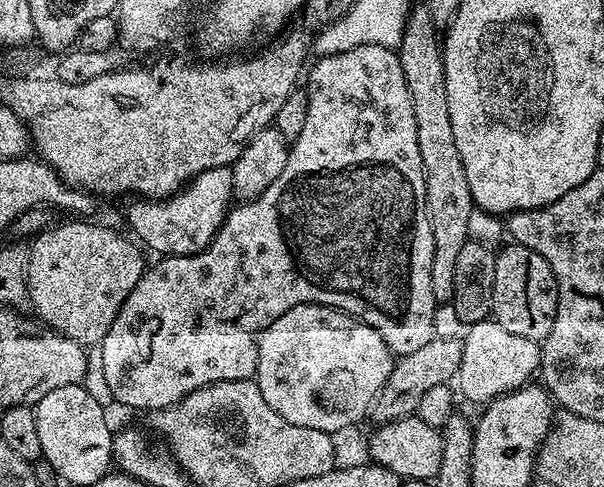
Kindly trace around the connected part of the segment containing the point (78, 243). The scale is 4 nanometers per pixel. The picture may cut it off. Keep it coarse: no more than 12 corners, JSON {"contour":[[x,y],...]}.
{"contour":[[84,218],[28,254],[35,319],[79,344],[106,338],[146,261]]}

